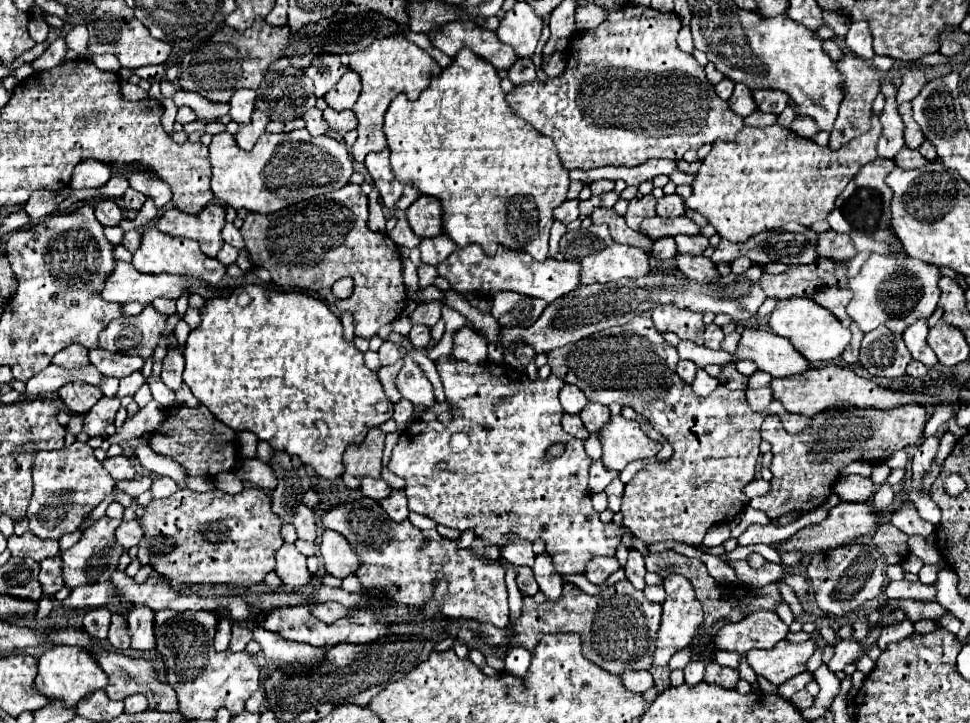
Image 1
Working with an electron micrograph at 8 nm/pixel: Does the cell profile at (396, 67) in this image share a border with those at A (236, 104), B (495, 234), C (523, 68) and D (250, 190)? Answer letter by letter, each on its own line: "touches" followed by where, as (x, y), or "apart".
A: apart
B: touches (408, 98)
C: apart
D: touches (350, 154)

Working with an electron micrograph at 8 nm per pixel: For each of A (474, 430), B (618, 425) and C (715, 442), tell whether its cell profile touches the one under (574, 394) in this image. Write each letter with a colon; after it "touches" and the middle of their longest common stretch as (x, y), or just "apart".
A: touches (559, 399)
B: apart
C: touches (579, 389)

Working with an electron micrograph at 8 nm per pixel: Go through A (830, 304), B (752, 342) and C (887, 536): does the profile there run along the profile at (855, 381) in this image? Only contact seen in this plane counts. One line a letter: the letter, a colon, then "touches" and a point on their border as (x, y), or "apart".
A: apart
B: touches (795, 374)
C: apart

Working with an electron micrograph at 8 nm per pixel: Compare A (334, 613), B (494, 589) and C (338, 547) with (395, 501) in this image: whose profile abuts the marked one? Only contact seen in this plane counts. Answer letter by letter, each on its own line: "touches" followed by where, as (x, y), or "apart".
A: apart
B: touches (389, 516)
C: apart

